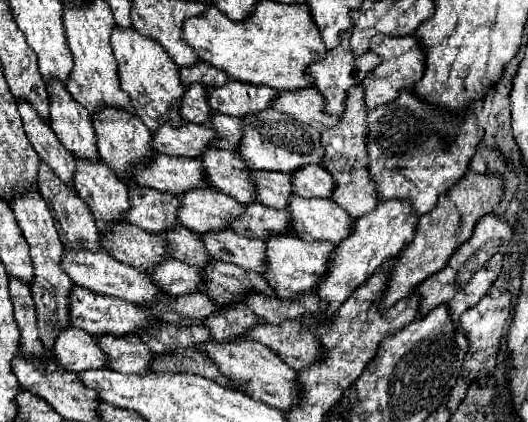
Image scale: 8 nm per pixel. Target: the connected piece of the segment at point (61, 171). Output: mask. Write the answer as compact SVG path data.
M18 101L18 111L22 115L24 131L34 147L34 151L40 155L40 159L60 177L62 183L66 183L70 189L74 189L74 173L76 173L76 161L72 153L68 153L60 141L56 141L56 133L40 121L38 113L32 109L32 105Z

